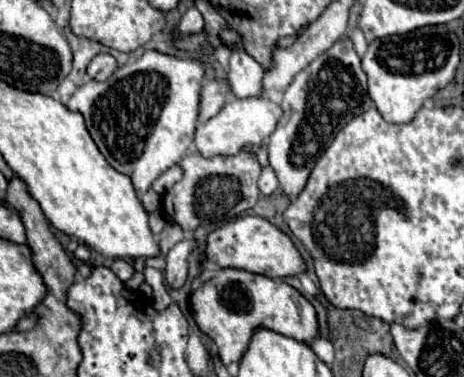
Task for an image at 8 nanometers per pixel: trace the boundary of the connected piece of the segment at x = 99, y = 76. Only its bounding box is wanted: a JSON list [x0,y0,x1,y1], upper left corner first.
[88,53,116,81]

